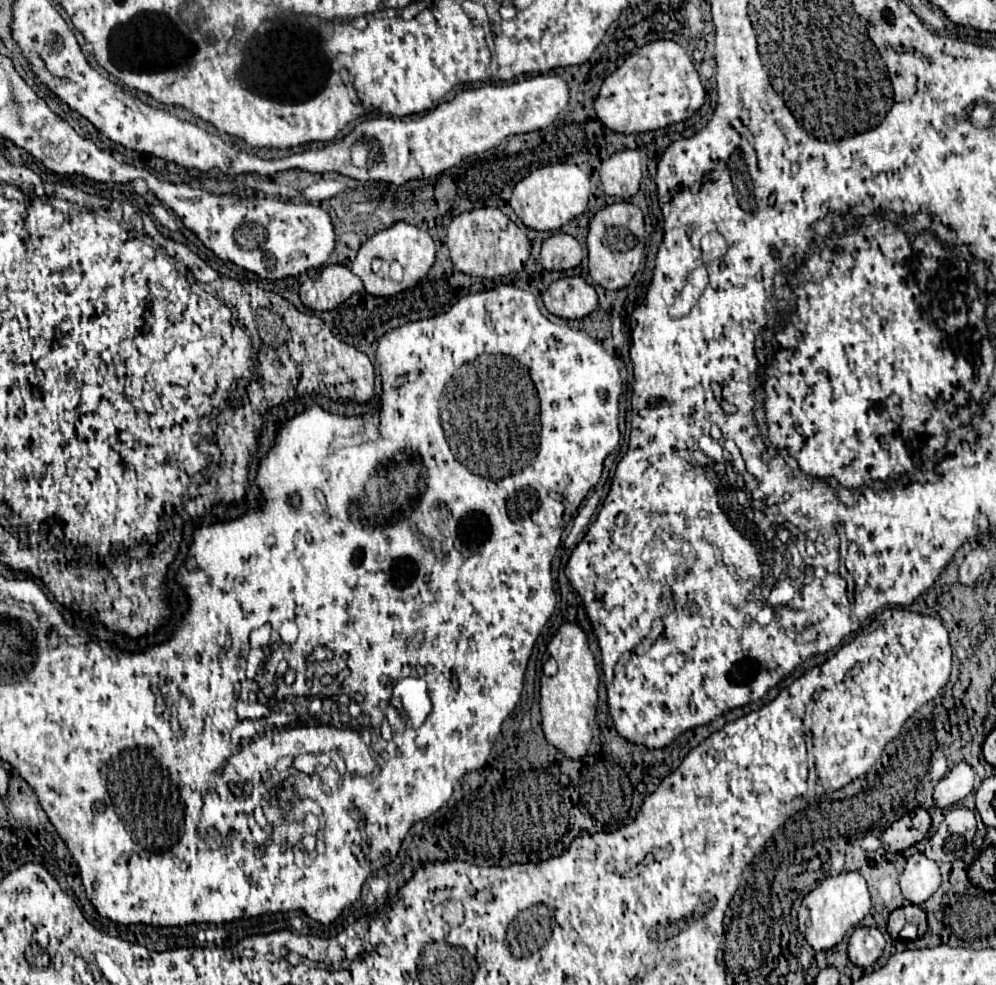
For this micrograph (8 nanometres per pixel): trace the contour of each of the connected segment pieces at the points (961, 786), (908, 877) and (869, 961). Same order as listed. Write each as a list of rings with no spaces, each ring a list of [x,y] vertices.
[[[958,763],[934,789],[934,805],[950,807],[962,801],[974,789],[974,771],[968,763]]]
[[[914,853],[908,857],[906,869],[900,877],[902,895],[914,903],[924,903],[938,887],[940,887],[940,871],[934,861],[930,861],[924,853]]]
[[[856,927],[850,935],[848,957],[858,967],[870,967],[882,955],[884,935],[876,927]]]

